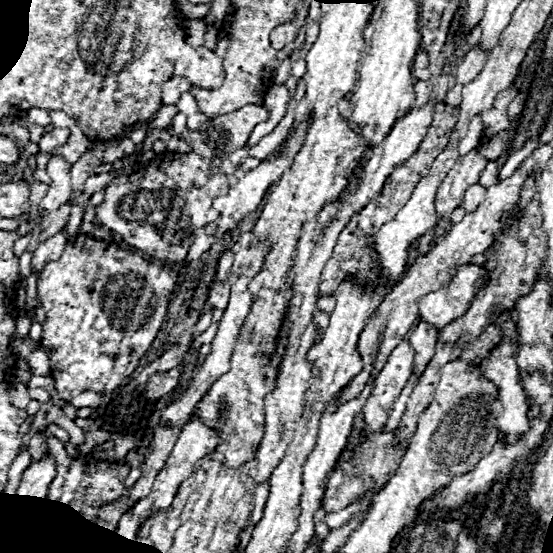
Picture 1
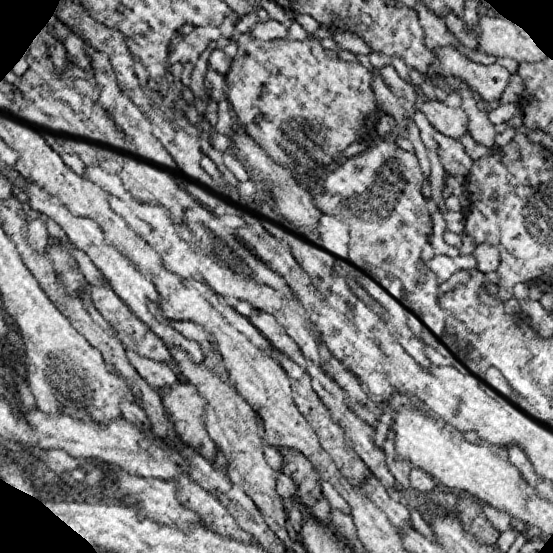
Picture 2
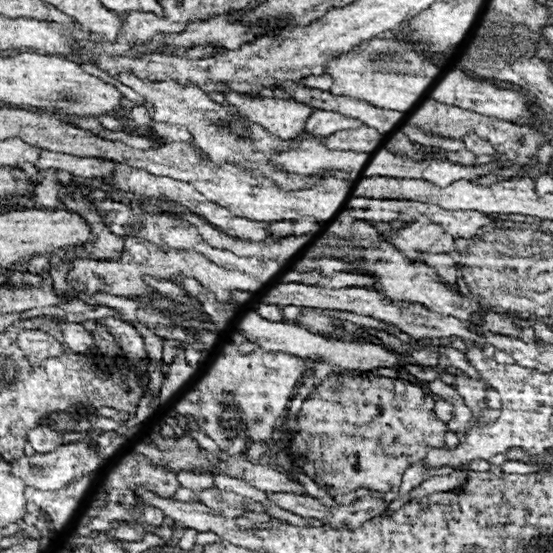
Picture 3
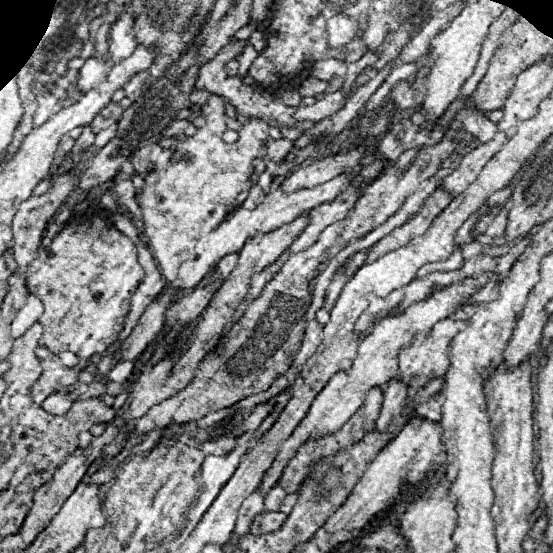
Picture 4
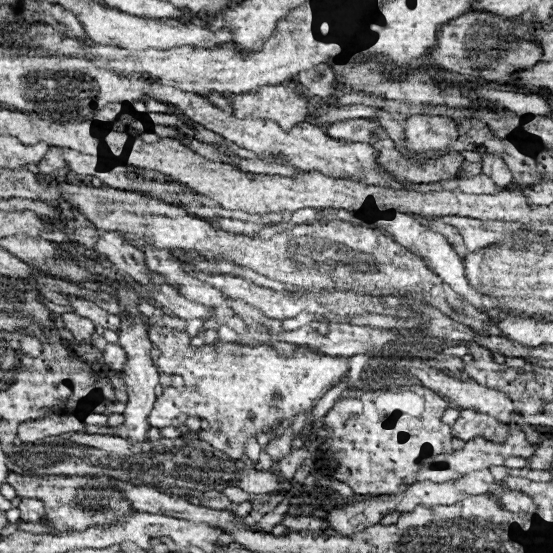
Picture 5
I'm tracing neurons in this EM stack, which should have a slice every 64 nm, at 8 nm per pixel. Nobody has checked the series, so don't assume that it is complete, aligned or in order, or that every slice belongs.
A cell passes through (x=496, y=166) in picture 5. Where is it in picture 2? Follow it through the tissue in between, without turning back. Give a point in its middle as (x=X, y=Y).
(x=37, y=230)

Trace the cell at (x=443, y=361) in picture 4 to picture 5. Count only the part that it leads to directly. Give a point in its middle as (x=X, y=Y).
(x=284, y=104)

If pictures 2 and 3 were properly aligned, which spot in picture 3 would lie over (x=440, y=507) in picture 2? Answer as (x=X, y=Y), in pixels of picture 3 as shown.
(x=10, y=190)

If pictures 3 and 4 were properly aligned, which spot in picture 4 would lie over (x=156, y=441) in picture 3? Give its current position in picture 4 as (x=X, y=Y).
(x=174, y=98)

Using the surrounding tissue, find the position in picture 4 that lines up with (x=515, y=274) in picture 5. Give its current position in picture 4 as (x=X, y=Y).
(x=161, y=485)

